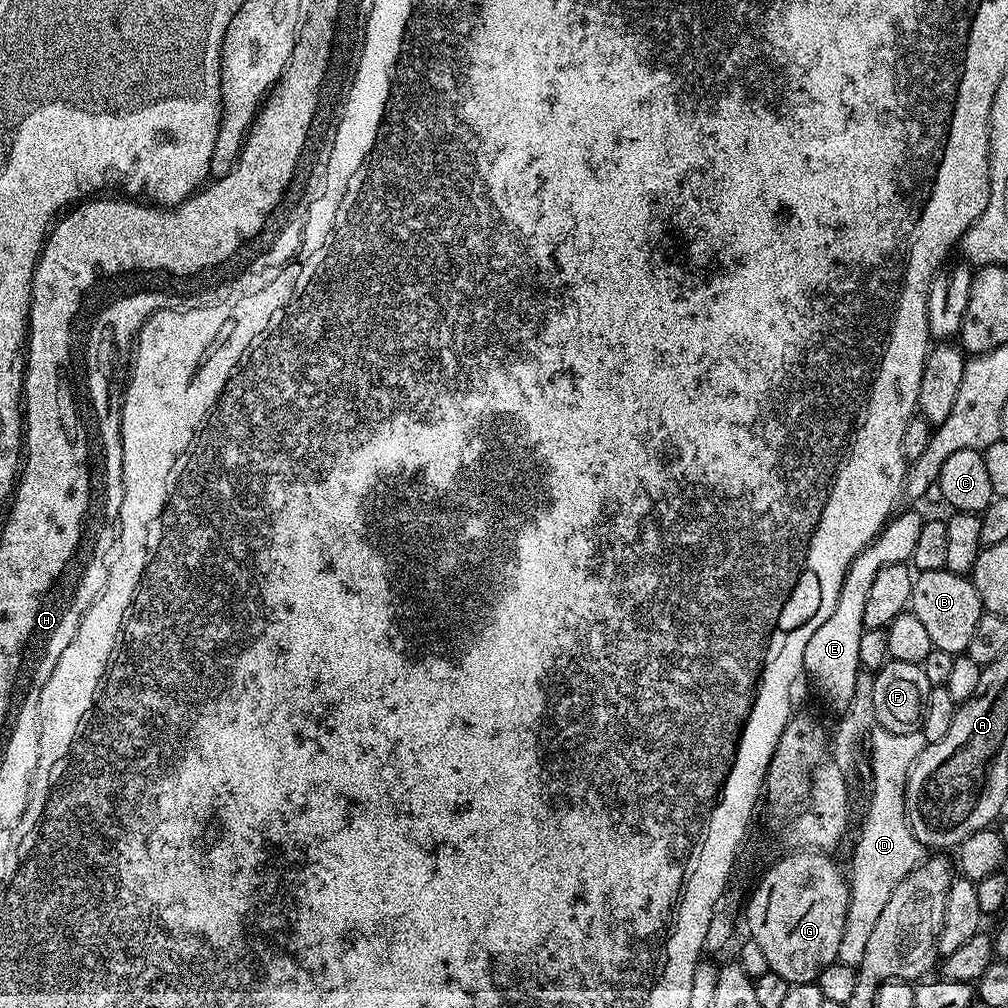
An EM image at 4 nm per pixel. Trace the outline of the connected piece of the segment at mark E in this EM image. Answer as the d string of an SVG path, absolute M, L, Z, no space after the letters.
M908 510L885 524L883 531L852 560L844 576L838 602L829 618L814 630L814 635L806 642L803 654L803 675L808 676L816 696L835 714L843 714L854 701L854 688L861 672L858 658L859 643L865 634L864 618L867 595L874 584L879 570L886 565L902 564L911 561L913 550L917 546L919 535L924 525L923 515L910 514Z

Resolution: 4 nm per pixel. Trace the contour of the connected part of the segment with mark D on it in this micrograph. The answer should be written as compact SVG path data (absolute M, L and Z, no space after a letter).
M879 726L873 727L871 732L867 740L869 739L868 744L872 747L872 793L868 796L868 809L864 812L864 821L860 824L856 845L852 848L848 913L840 947L840 956L844 958L858 958L863 954L866 950L866 941L869 940L870 933L882 915L886 902L890 902L890 894L894 894L898 882L902 882L902 878L906 878L906 874L913 872L926 858L926 849L918 842L906 814L906 782L914 762L924 749L924 733L917 730L910 734L890 734L890 730Z

